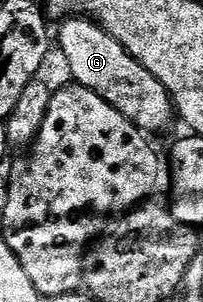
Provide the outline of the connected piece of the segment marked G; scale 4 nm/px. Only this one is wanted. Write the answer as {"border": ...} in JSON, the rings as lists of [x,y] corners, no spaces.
{"border":[[[71,16],[59,26],[56,42],[68,58],[77,85],[96,91],[143,132],[162,130],[170,121],[175,121],[173,98],[167,89],[101,25],[85,16]]]}

